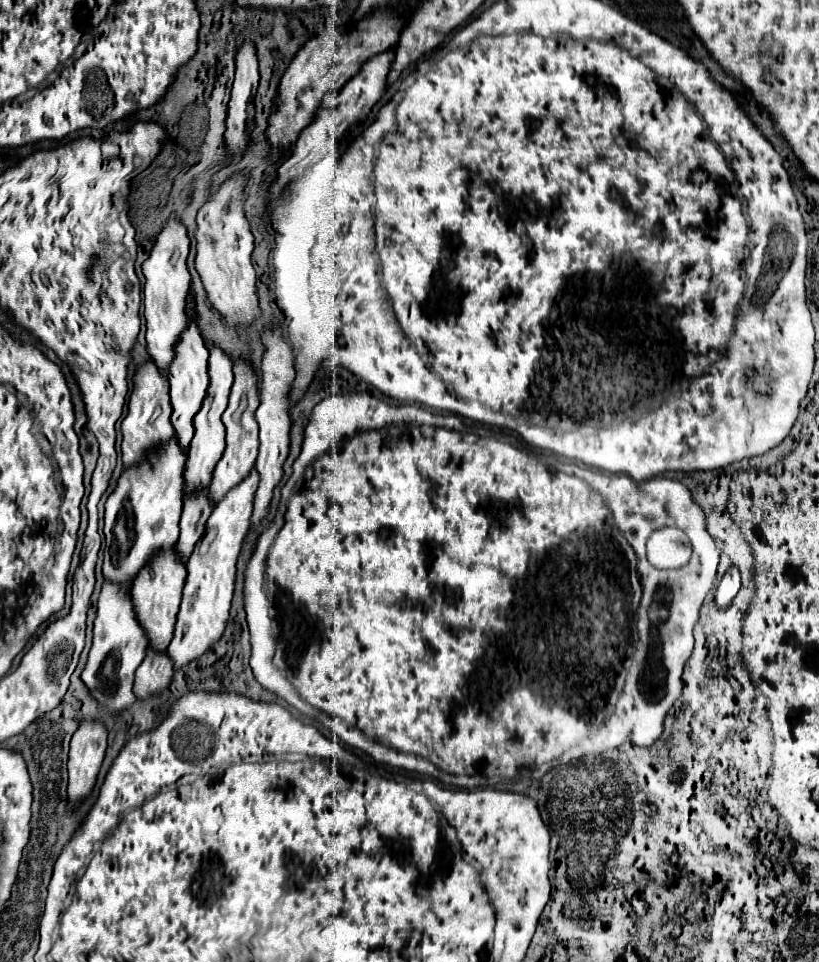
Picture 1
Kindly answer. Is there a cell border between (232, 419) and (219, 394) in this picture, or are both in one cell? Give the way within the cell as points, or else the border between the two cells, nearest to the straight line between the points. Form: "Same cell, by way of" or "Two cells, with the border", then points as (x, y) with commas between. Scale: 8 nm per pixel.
Two cells, with the border (208, 488), (212, 481), (214, 468), (225, 452), (226, 429), (223, 425), (222, 416), (228, 407), (234, 383), (233, 363)

